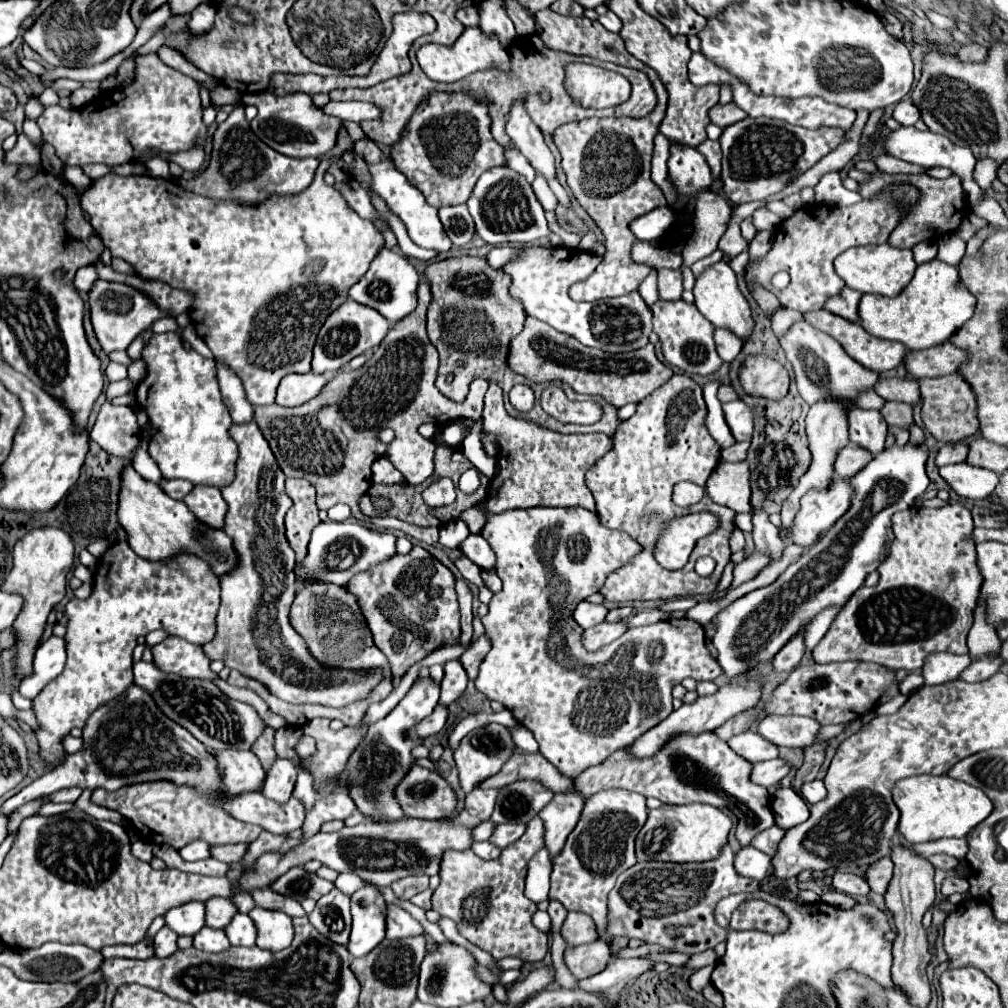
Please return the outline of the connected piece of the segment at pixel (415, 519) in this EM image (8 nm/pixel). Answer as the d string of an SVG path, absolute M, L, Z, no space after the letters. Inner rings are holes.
M373 484L369 488L369 494L361 498L361 510L367 516L393 516L393 518L399 518L399 520L415 524L415 526L443 526L451 518L457 518L463 510L473 508L477 504L477 500L473 500L471 496L459 494L453 506L433 510L421 498L423 488L425 486L407 486L407 484L403 484L403 486L383 486L383 484ZM369 496L389 498L391 506L387 510L375 508L371 504Z

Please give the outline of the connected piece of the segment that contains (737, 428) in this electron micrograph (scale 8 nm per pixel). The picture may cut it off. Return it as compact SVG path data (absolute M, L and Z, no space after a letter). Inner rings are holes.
M733 400L723 404L723 412L727 412L727 426L737 442L749 442L753 434L753 412L741 400Z

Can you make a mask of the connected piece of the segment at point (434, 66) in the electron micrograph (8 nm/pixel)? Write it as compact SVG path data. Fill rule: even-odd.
M479 26L467 28L453 46L443 46L443 44L421 46L417 52L417 58L419 58L423 72L431 80L439 80L439 82L455 82L477 70L485 70L485 68L493 68L493 66L499 70L509 70L507 50L499 44L499 40L487 40L487 36L483 36L483 32L479 32Z

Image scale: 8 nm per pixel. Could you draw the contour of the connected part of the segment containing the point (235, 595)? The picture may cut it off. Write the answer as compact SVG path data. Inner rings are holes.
M255 422L249 424L233 424L231 436L239 446L239 458L237 458L237 470L235 480L221 488L223 498L227 500L229 512L225 516L225 532L233 538L235 552L239 556L239 564L231 572L225 572L221 578L221 608L217 614L217 636L213 642L209 642L203 652L211 660L221 660L227 668L239 670L243 676L255 678L263 682L275 696L279 696L285 702L291 704L307 704L317 702L333 708L347 706L359 698L365 698L373 686L379 684L381 672L353 672L353 670L331 670L323 668L307 650L305 642L297 636L297 632L291 628L287 620L287 612L291 602L295 600L295 552L287 544L285 536L285 514L291 508L291 500L285 492L285 474L279 468L267 440L263 438L259 426Z

